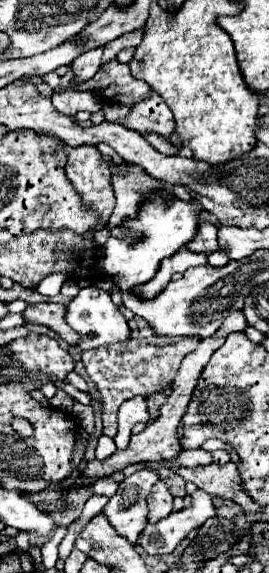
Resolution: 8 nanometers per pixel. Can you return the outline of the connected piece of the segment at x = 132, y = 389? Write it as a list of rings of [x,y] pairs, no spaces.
[[[132,317],[128,325],[132,329],[130,341],[116,343],[116,345],[104,345],[104,347],[82,353],[82,363],[104,403],[102,407],[104,431],[102,433],[108,437],[116,435],[118,407],[126,399],[132,399],[136,395],[142,395],[144,399],[148,399],[152,393],[158,393],[170,387],[184,355],[188,355],[200,343],[200,341],[194,341],[192,337],[158,337],[154,329],[150,329],[150,323],[142,317]]]

